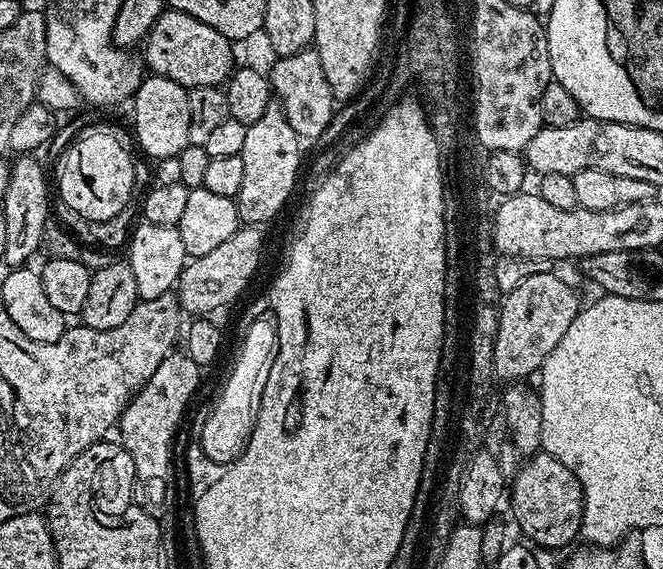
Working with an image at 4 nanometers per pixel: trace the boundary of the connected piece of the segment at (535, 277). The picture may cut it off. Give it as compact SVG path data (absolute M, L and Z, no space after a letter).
M528 272L525 275L524 280L521 281L519 285L512 292L507 293L503 297L503 302L499 305L499 320L497 322L497 336L496 341L494 342L494 356L493 356L493 370L497 377L500 376L504 380L510 380L506 382L520 382L523 376L528 376L531 374L539 373L540 369L544 367L544 363L546 362L546 358L548 355L552 353L554 350L554 346L558 346L558 342L562 342L562 334L566 334L566 330L570 330L570 322L574 322L574 318L576 317L576 313L580 311L582 304L581 301L576 301L576 296L572 293L572 288L567 284L564 280L559 280L558 277L555 276L552 272Z

